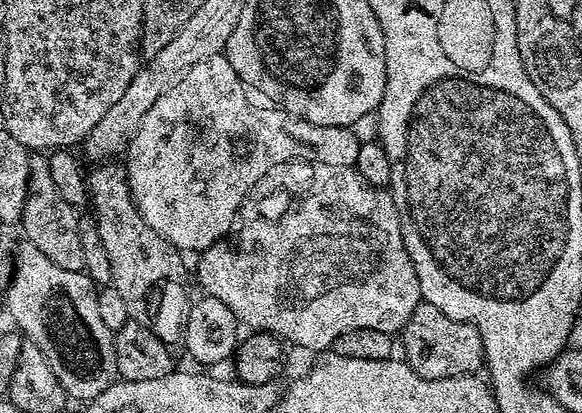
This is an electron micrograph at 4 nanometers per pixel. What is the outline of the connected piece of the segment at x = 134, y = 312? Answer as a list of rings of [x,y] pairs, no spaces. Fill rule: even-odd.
[[[119,161],[100,162],[96,166],[99,168],[86,176],[89,207],[95,210],[93,218],[97,233],[101,237],[101,245],[105,245],[105,253],[113,269],[110,286],[121,293],[127,314],[134,322],[146,325],[165,346],[182,348],[189,310],[187,291],[179,284],[187,275],[183,268],[184,256],[179,248],[165,241],[165,237],[161,237],[161,233],[157,233],[157,229],[153,229],[145,217],[141,217],[127,184],[127,168],[122,162],[115,162]],[[155,283],[163,284],[159,287],[155,303],[151,303],[151,290]]]

